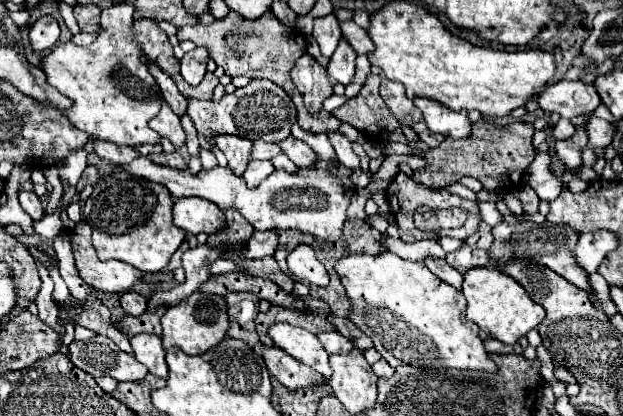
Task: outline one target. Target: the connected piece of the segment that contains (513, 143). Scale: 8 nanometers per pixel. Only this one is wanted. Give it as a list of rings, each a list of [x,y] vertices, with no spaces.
[[[492,122],[472,124],[472,136],[466,140],[446,138],[438,148],[424,152],[426,168],[412,174],[412,180],[428,188],[440,188],[458,182],[464,176],[472,176],[482,182],[488,192],[514,192],[526,182],[526,170],[534,159],[532,137],[535,132],[533,124],[514,122],[508,126]]]

